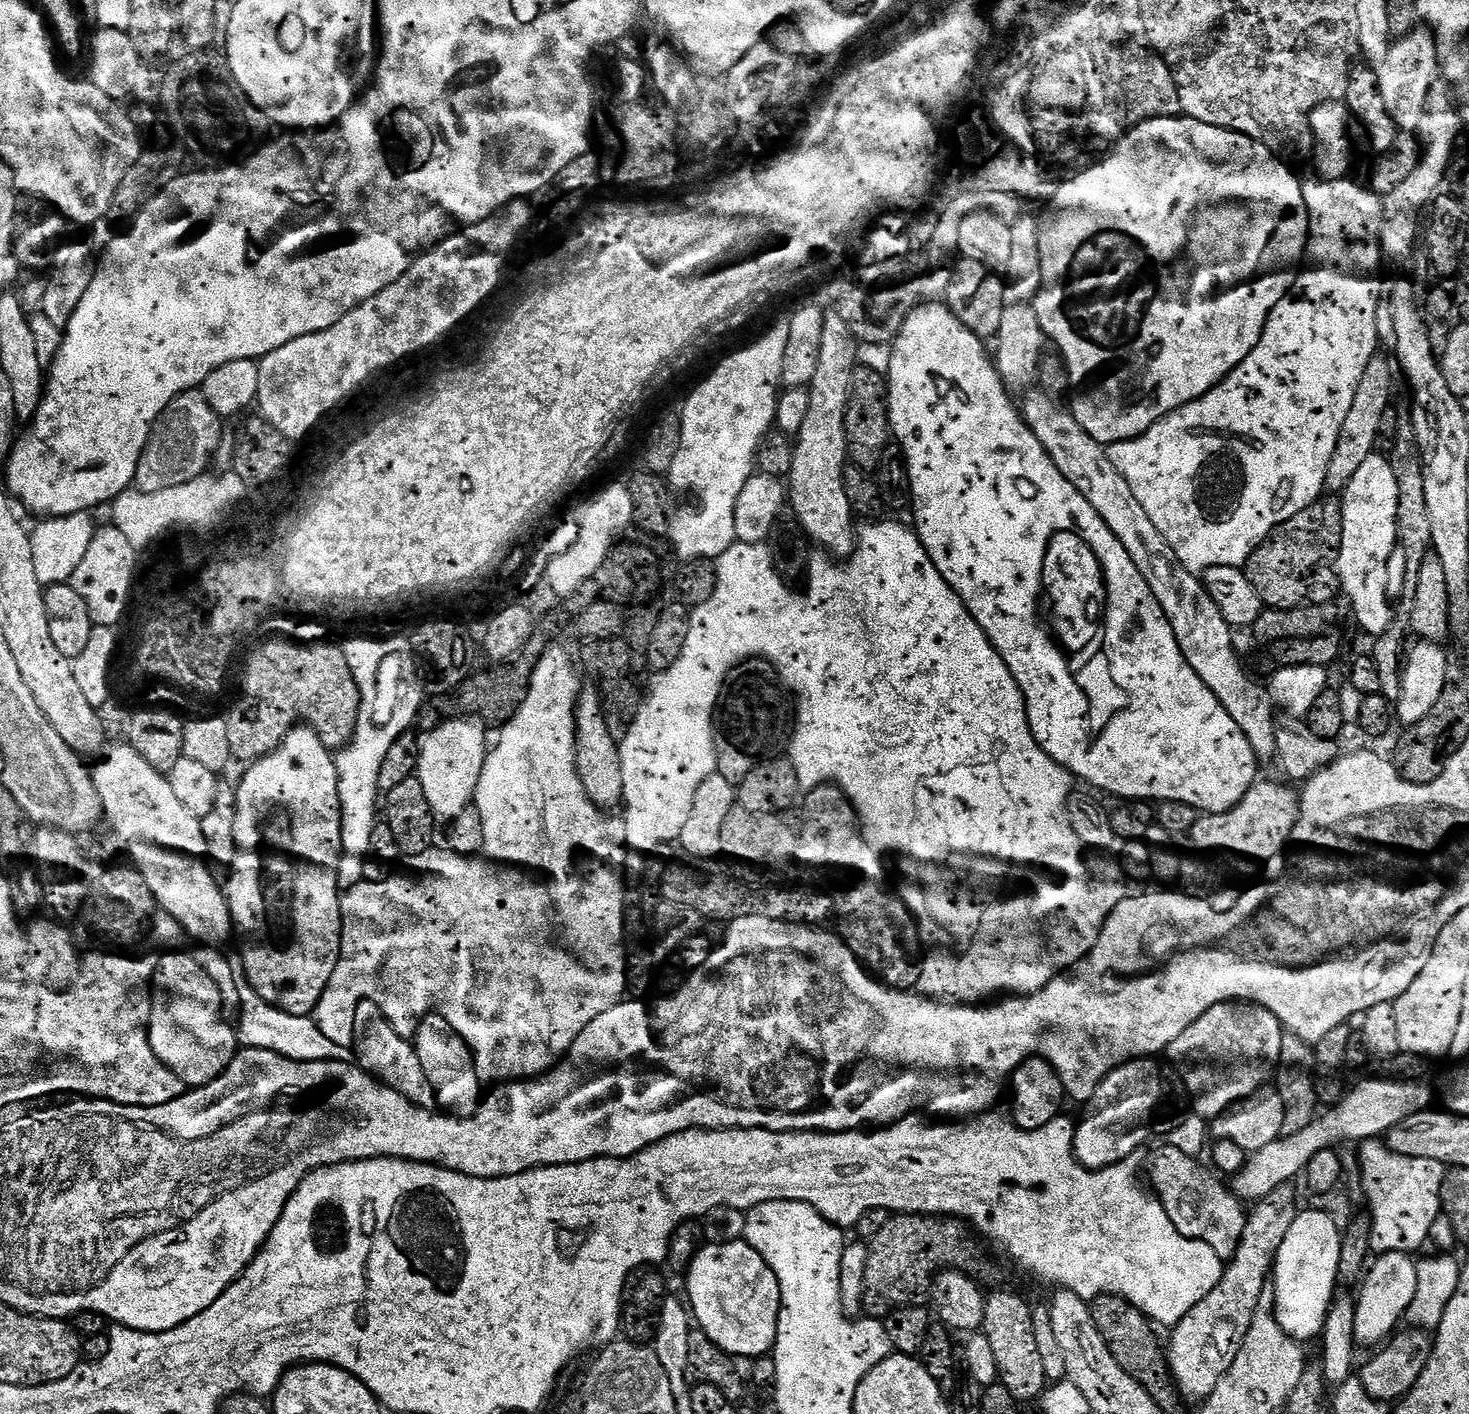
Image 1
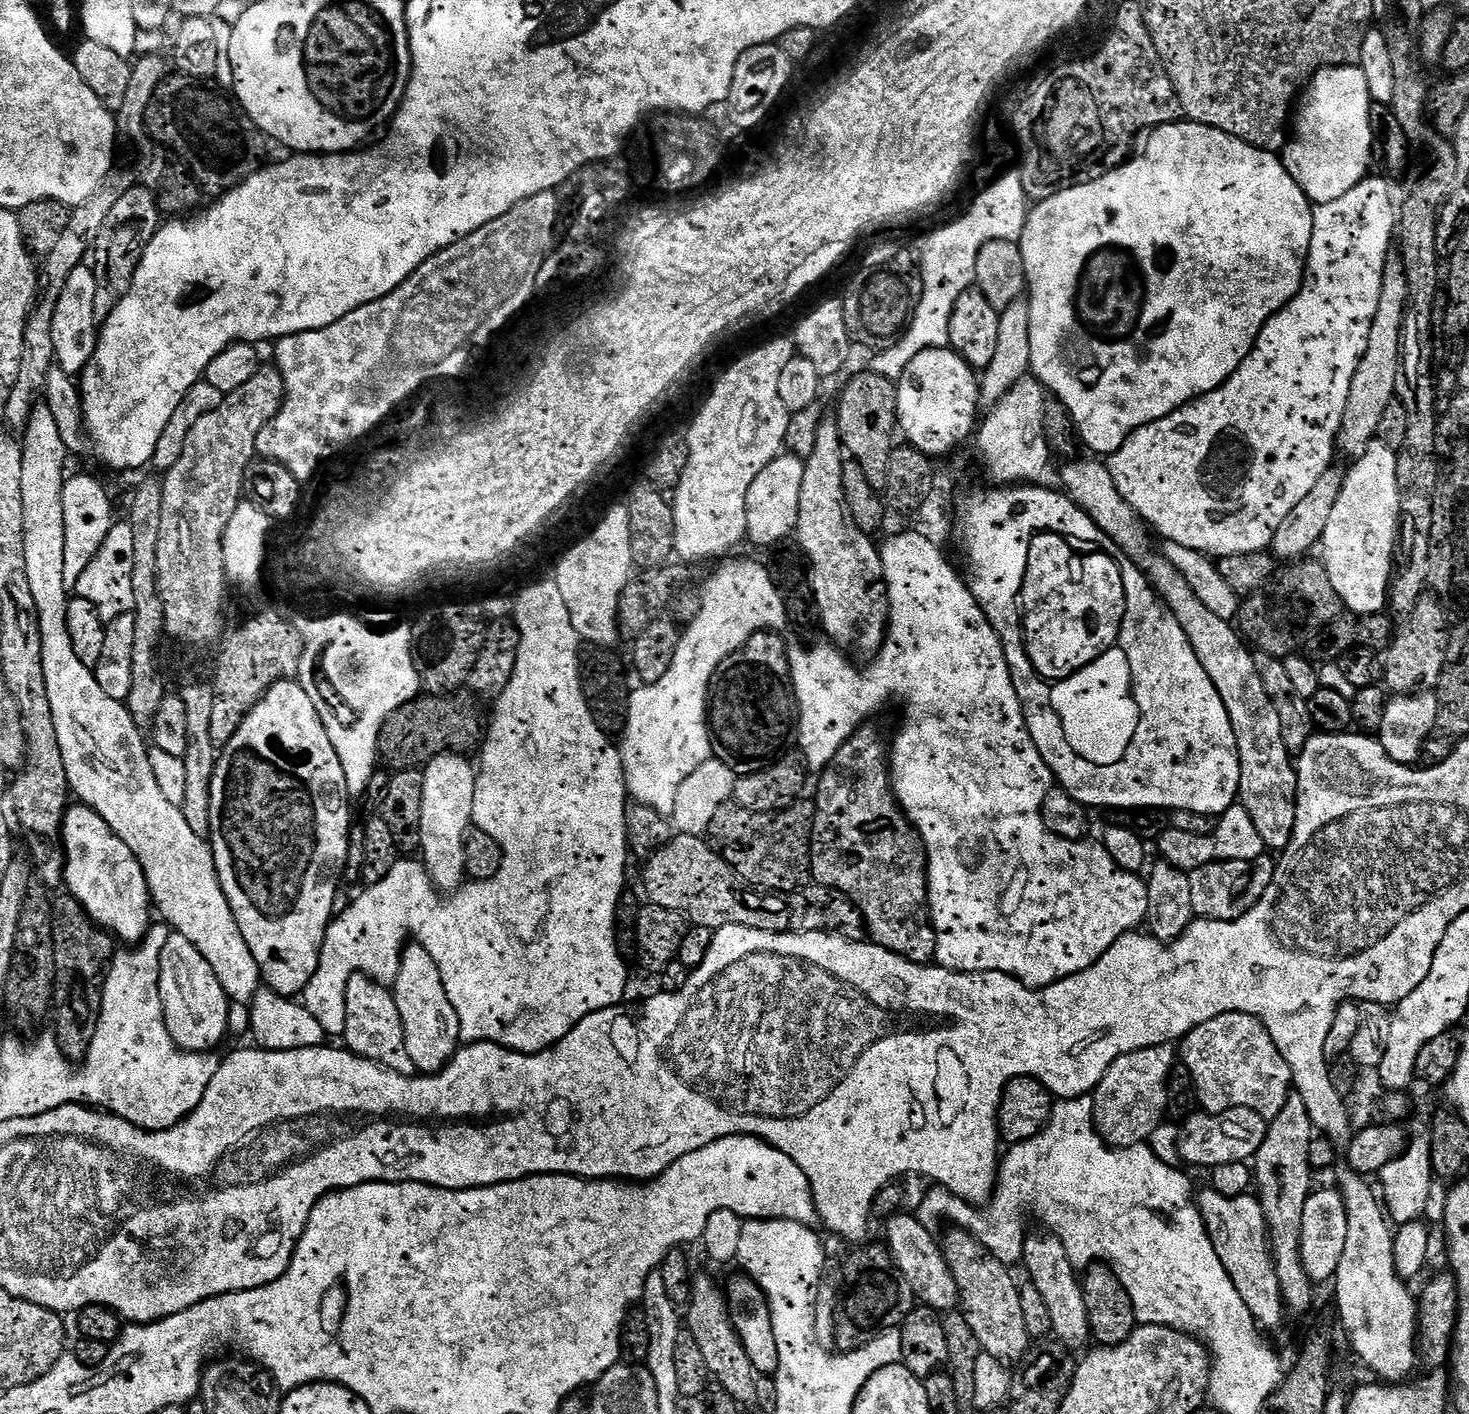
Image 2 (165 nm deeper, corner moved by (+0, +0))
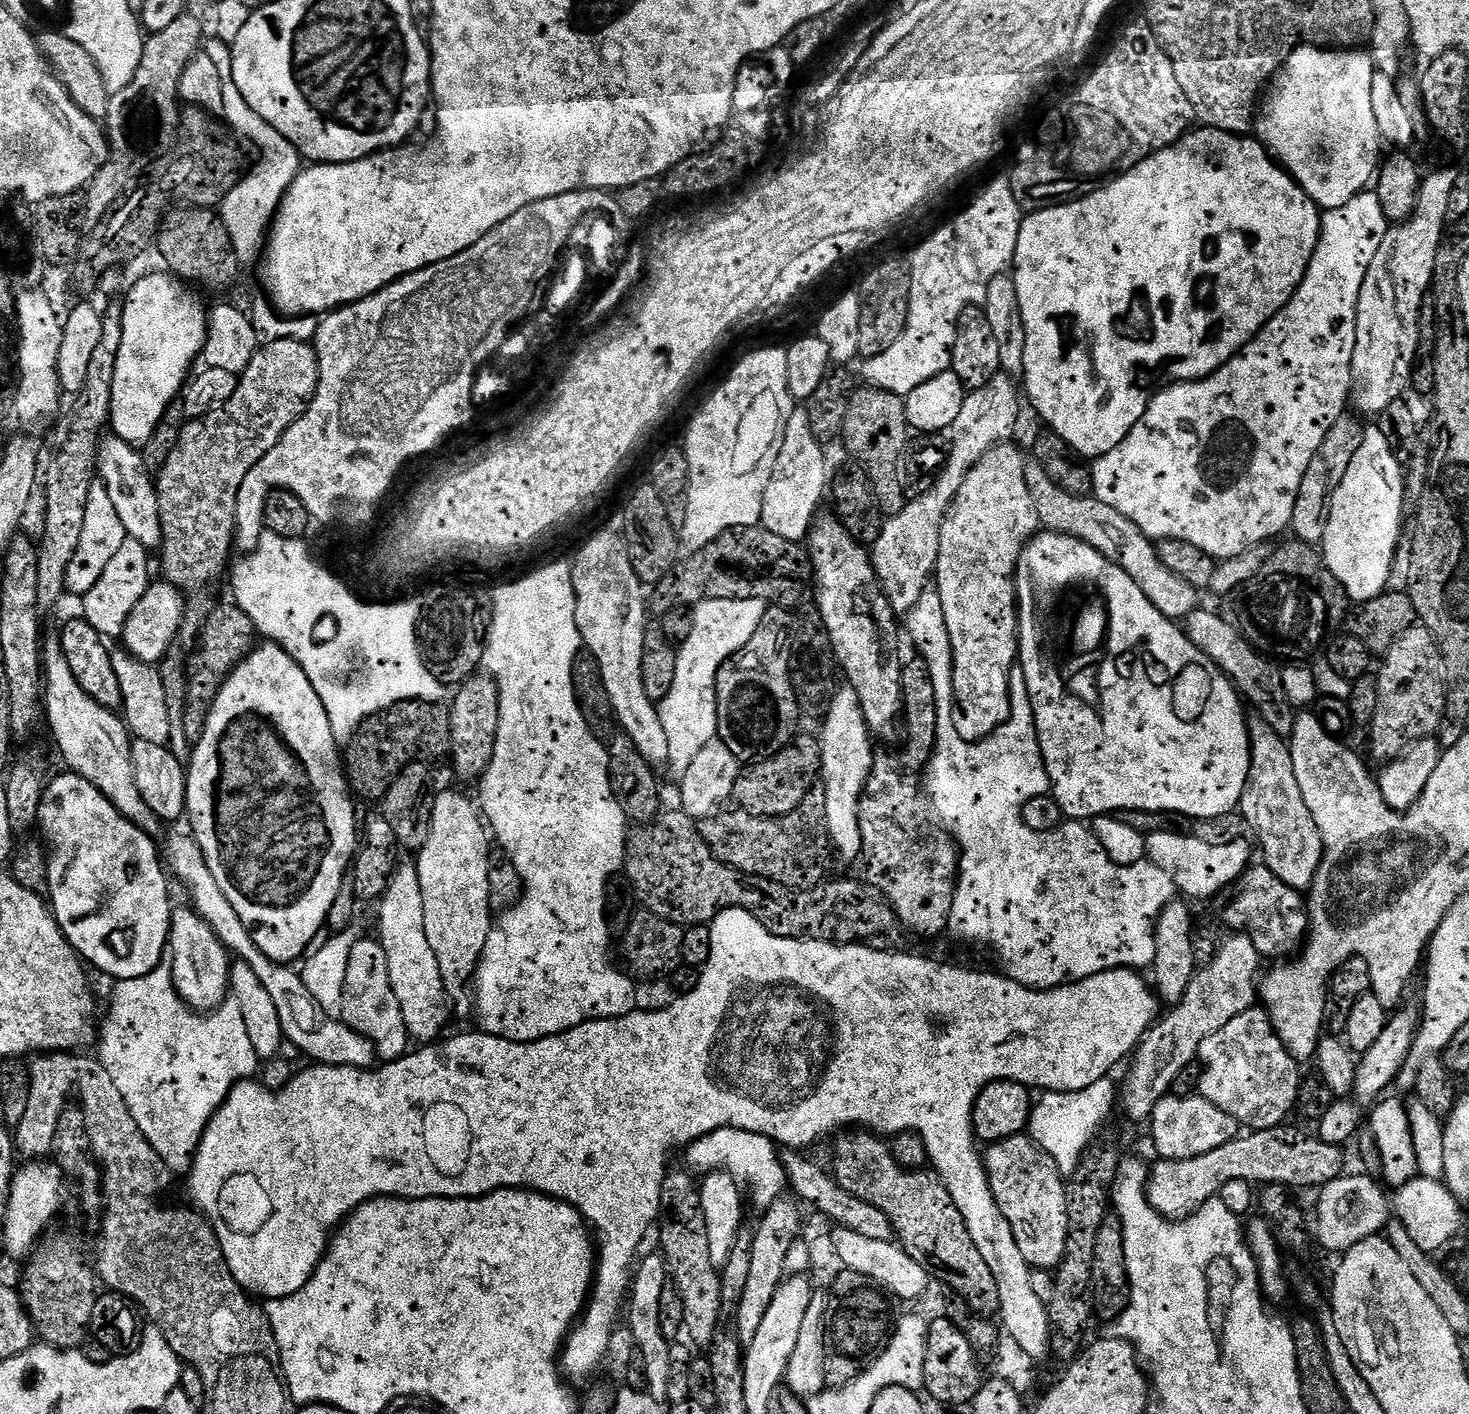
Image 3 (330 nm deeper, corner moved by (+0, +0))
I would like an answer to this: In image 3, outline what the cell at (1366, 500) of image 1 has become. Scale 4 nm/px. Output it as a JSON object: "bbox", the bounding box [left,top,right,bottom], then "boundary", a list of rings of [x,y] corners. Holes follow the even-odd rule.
{"bbox":[1322,426,1405,602],"boundary":[[[1379,426],[1365,427],[1358,454],[1354,454],[1342,486],[1332,496],[1322,555],[1324,565],[1342,582],[1352,602],[1378,598],[1389,587],[1396,547],[1400,544],[1400,524],[1404,520],[1405,469],[1400,460],[1396,461],[1396,455]]]}

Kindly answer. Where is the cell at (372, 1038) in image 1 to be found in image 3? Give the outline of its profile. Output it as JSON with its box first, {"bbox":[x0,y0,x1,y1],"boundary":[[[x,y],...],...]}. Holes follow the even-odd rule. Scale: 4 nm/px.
{"bbox":[339,939,409,1061],"boundary":[[[357,939],[356,945],[350,950],[339,1019],[344,1021],[346,1027],[369,1040],[381,1061],[399,1060],[409,1051],[406,1018],[402,1018],[402,1006],[398,1006],[394,986],[390,986],[390,966],[386,962],[386,950],[380,945],[379,939]]]}

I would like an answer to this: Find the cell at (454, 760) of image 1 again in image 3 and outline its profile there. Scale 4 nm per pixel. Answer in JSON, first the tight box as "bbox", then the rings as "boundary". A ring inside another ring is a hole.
{"bbox":[414,791,494,1017],"boundary":[[[437,791],[432,802],[432,825],[428,841],[424,843],[424,847],[420,849],[414,860],[422,886],[426,939],[430,941],[430,950],[434,950],[434,958],[438,958],[438,970],[442,970],[442,982],[452,1002],[453,1013],[457,1017],[473,1015],[476,967],[480,964],[486,938],[492,933],[494,927],[488,877],[490,832],[477,805],[473,801],[472,804],[460,792]]]}

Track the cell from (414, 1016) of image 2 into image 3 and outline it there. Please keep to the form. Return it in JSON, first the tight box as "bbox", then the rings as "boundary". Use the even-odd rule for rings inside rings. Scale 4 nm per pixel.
{"bbox":[379,863,453,1042],"boundary":[[[401,863],[392,873],[392,881],[379,901],[380,907],[380,945],[386,950],[386,962],[390,966],[390,986],[394,986],[394,994],[398,998],[398,1006],[402,1006],[402,1018],[406,1018],[406,1030],[409,1037],[416,1042],[436,1042],[445,1035],[444,1027],[448,1019],[453,1019],[452,1002],[442,982],[442,970],[438,970],[438,958],[434,958],[434,950],[430,950],[430,941],[426,939],[424,925],[424,907],[422,906],[422,886],[418,878],[415,863]]]}

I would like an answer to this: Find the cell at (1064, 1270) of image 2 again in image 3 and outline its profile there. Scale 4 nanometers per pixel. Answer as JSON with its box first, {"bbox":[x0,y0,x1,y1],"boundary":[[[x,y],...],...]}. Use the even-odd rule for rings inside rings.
{"bbox":[982,1134,1068,1270],"boundary":[[[1028,1134],[1000,1140],[991,1145],[987,1151],[983,1153],[982,1159],[984,1169],[988,1171],[990,1190],[994,1202],[998,1204],[998,1210],[1002,1210],[1002,1218],[1006,1218],[1010,1230],[1014,1232],[1014,1242],[1018,1242],[1018,1250],[1022,1250],[1022,1258],[1026,1258],[1029,1268],[1033,1270],[1056,1269],[1062,1262],[1062,1254],[1066,1254],[1068,1190],[1065,1177],[1060,1175],[1054,1158],[1050,1158],[1050,1154],[1043,1152]]]}

